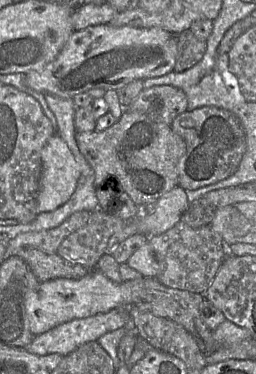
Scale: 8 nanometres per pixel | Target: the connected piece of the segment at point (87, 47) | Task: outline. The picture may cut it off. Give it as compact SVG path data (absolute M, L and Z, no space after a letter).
M93 25L74 31L52 62L24 77L33 90L73 98L91 89L118 91L135 80L163 76L174 70L176 58L177 35L164 29Z

